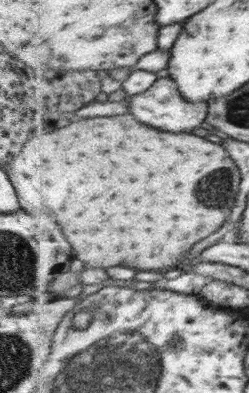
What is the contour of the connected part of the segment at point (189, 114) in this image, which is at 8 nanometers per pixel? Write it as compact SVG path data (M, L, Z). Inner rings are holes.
M170 77L158 79L151 89L143 92L142 94L133 95L131 98L131 112L143 122L143 124L149 124L149 126L155 126L155 128L161 128L161 130L167 130L167 132L191 132L193 128L199 128L205 118L207 118L207 104L191 104L187 102L175 80Z

